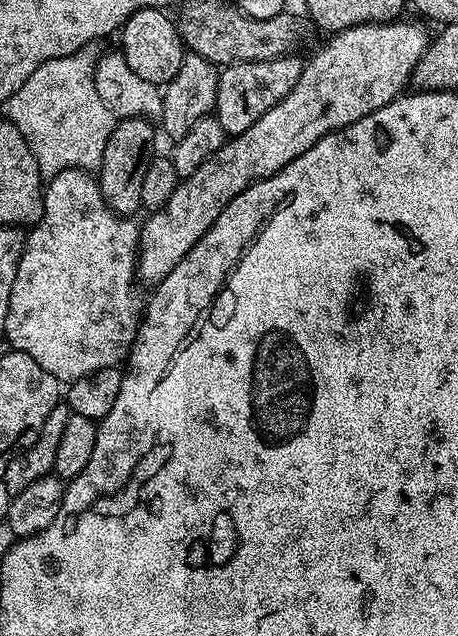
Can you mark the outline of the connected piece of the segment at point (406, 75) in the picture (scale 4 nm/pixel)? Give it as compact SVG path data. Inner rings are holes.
M398 18L384 24L360 24L330 35L326 39L329 41L310 60L302 63L299 82L295 82L293 89L278 104L271 106L271 110L267 110L259 122L247 126L243 134L228 137L225 144L219 146L219 150L215 150L211 158L199 166L199 170L195 170L195 174L180 181L165 207L145 216L145 225L142 223L139 228L136 275L140 279L142 276L149 286L160 284L167 274L171 274L171 270L175 270L175 266L179 266L179 262L183 262L195 242L199 242L199 238L211 230L215 218L219 218L219 214L223 214L223 210L227 210L230 202L239 198L243 190L250 188L257 180L265 180L283 170L283 166L295 162L299 154L311 150L311 146L315 146L315 142L327 134L359 122L367 114L387 106L402 95L410 83L415 66L424 58L431 39L430 33L425 33L424 23L416 24L413 20L405 19Z

